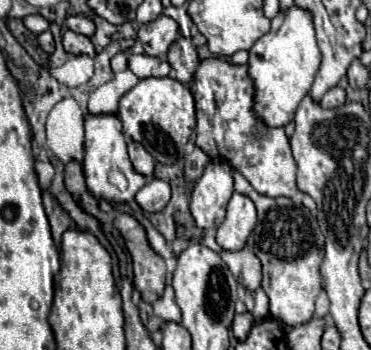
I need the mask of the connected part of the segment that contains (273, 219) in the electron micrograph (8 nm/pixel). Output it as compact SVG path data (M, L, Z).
M233 172L235 190L247 194L257 206L257 226L253 236L253 250L263 264L261 288L269 296L269 312L287 326L305 324L315 314L315 298L321 292L319 266L325 254L325 236L317 220L305 206L295 206L289 198L267 198L257 194L251 184Z

